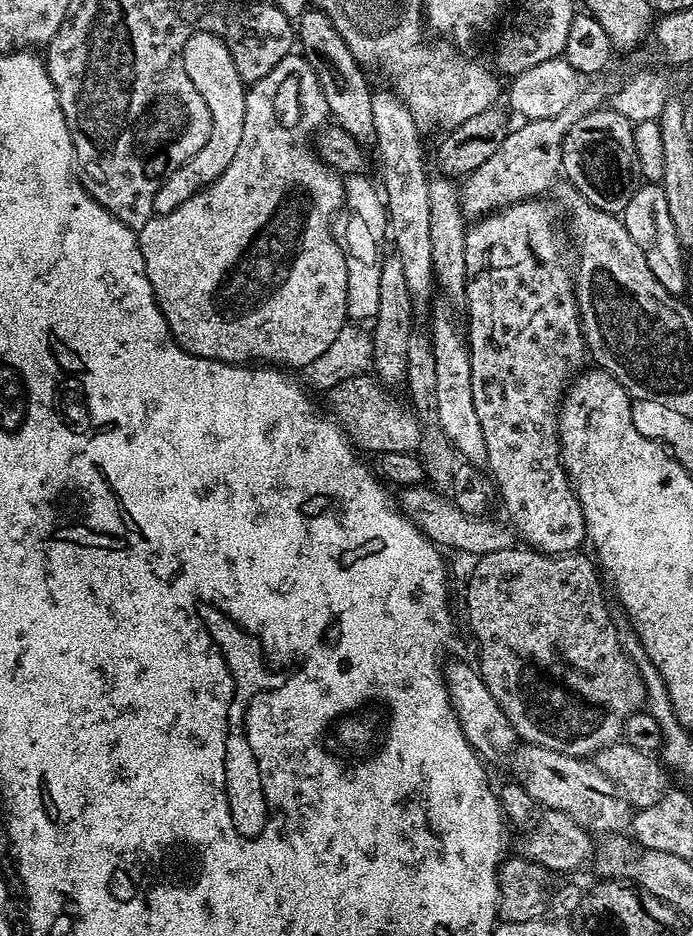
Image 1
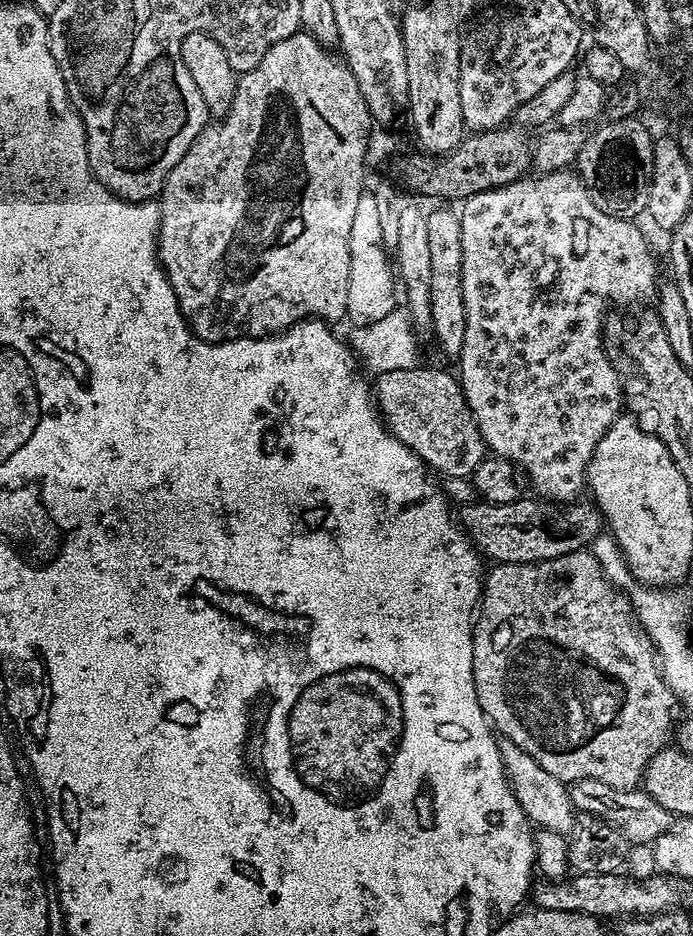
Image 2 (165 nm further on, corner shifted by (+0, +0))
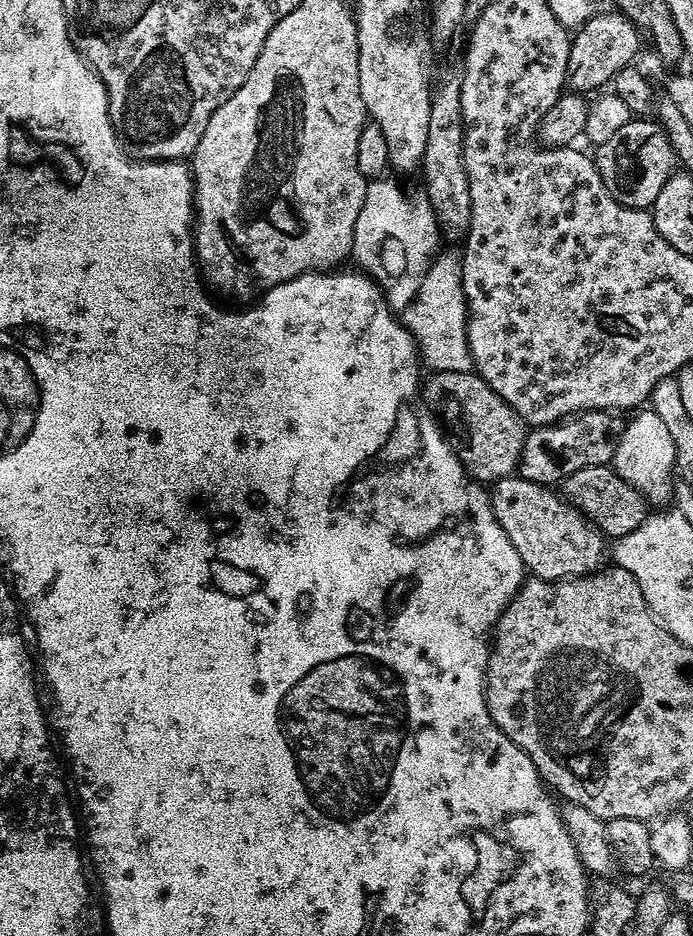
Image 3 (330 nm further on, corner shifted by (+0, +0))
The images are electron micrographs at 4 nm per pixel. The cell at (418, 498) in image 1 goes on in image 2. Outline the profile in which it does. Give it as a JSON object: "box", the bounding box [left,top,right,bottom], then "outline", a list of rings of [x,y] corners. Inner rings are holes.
{"box":[458,498,602,564],"outline":[[[525,498],[501,504],[477,502],[463,505],[458,512],[458,523],[477,549],[487,559],[489,556],[489,561],[521,564],[587,549],[592,540],[601,535],[602,513],[595,503],[584,498],[565,504],[543,498]]]}

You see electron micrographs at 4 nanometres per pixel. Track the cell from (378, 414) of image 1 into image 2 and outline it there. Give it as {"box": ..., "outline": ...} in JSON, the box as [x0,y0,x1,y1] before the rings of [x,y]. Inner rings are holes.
{"box":[374,368,486,477],"outline":[[[440,368],[386,370],[374,380],[374,399],[388,431],[441,477],[471,477],[484,461],[486,445],[459,379]]]}

